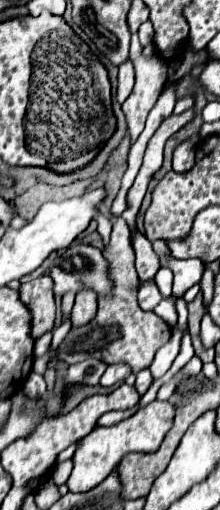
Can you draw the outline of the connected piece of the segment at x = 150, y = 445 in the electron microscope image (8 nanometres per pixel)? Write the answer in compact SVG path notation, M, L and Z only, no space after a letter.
M154 400L148 406L140 408L128 420L122 420L122 422L118 422L114 426L106 426L106 428L94 428L88 434L88 438L82 438L78 442L78 450L74 454L74 470L72 470L66 486L70 488L70 492L88 492L88 490L96 488L116 468L116 462L120 462L120 458L124 458L124 454L156 450L160 446L160 442L164 440L164 434L168 432L170 426L172 426L172 404Z

